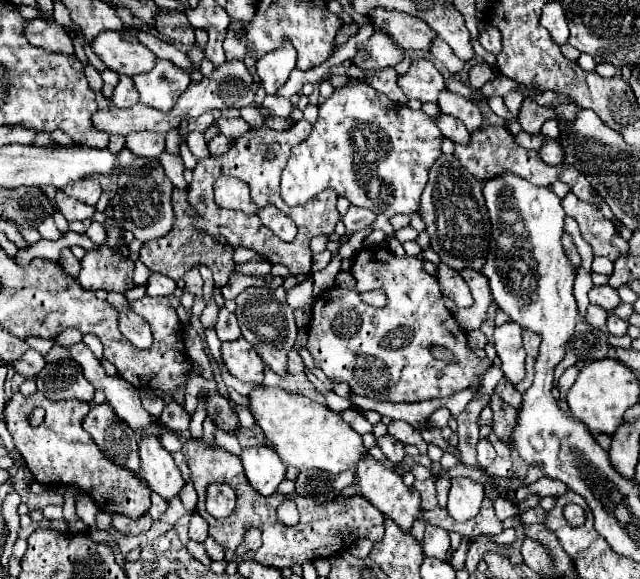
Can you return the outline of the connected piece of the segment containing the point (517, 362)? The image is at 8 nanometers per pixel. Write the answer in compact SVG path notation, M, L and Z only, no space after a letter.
M508 322L504 326L494 328L494 346L498 352L498 358L502 362L504 376L518 384L526 376L526 352L522 350L522 326L516 322Z

